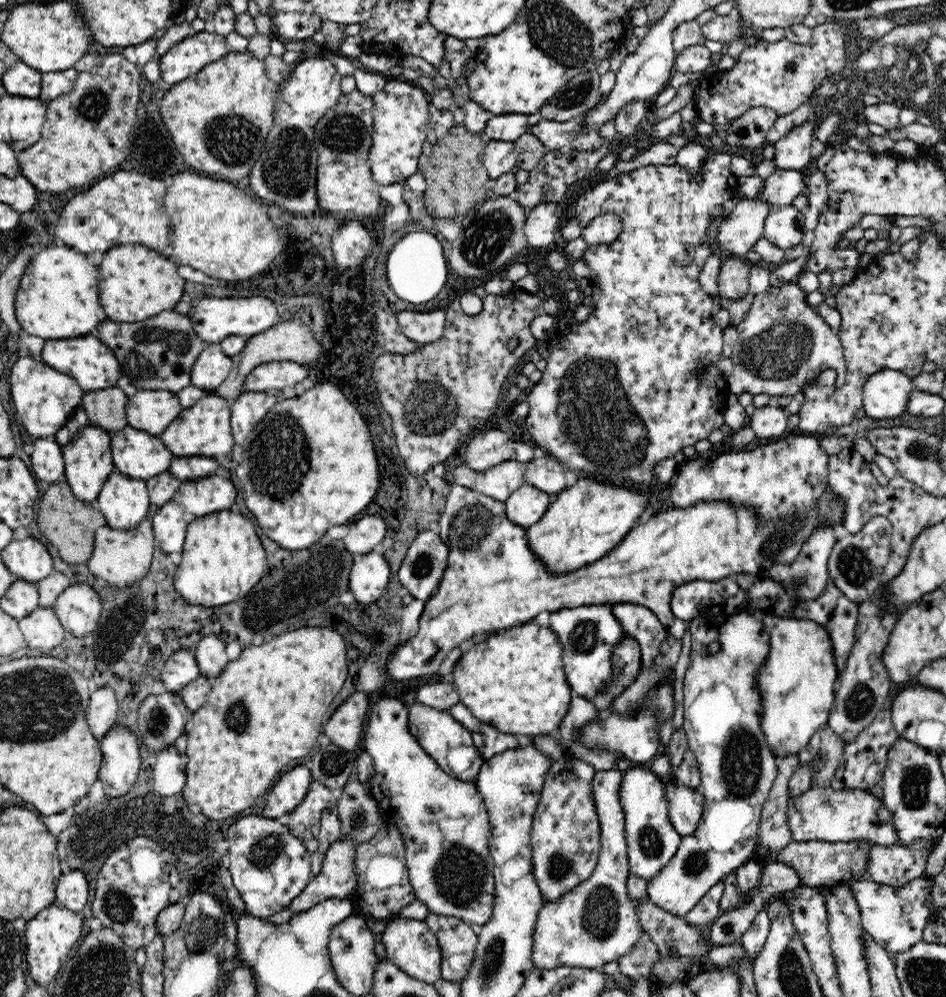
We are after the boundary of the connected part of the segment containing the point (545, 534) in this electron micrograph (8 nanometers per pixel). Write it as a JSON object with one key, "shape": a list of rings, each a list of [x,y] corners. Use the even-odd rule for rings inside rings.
{"shape":[[[579,476],[576,484],[562,490],[545,515],[527,528],[527,541],[531,549],[544,560],[544,565],[548,565],[548,571],[572,572],[592,564],[592,560],[600,560],[600,556],[606,556],[610,548],[620,544],[634,524],[643,520],[645,516],[642,512],[646,506],[648,498],[637,490]]]}

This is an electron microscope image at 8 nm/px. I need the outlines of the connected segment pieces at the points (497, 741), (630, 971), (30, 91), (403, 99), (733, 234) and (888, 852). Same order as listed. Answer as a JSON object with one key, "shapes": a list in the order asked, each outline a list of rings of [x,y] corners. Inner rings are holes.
{"shapes":[[[[454,704],[448,708],[449,714],[456,720],[460,721],[470,732],[473,740],[473,745],[477,751],[481,752],[484,759],[490,758],[492,754],[504,752],[508,748],[516,748],[520,746],[520,742],[516,736],[510,733],[500,732],[480,720],[476,720],[470,709],[464,704]]],[[[644,933],[632,954],[622,956],[617,962],[622,976],[635,981],[640,977],[648,978],[651,967],[661,958],[656,945],[650,942],[649,937]]],[[[15,62],[1,74],[8,95],[38,98],[41,93],[41,73],[25,62]]],[[[387,81],[372,97],[373,135],[367,161],[378,185],[400,182],[418,172],[418,158],[426,148],[430,96],[416,83]]],[[[738,195],[736,204],[725,217],[717,232],[720,248],[732,252],[736,257],[743,257],[750,252],[755,242],[765,236],[764,227],[771,205],[762,198],[746,198]]],[[[900,840],[891,847],[871,845],[868,848],[866,864],[864,864],[864,876],[888,886],[902,886],[902,884],[906,884],[906,882],[910,882],[914,878],[925,875],[924,870],[926,870],[926,858],[928,858],[928,855],[925,846],[921,850],[911,850],[909,847],[902,847]]]]}

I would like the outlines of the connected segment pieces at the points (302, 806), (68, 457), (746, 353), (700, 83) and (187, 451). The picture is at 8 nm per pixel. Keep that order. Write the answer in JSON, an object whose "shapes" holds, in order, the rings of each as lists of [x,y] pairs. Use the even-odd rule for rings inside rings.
{"shapes":[[[[312,781],[304,800],[289,813],[290,832],[299,838],[310,854],[319,847],[320,814],[322,810],[336,811],[338,792],[318,781]]],[[[87,426],[68,445],[62,447],[62,454],[65,481],[72,493],[82,503],[95,504],[104,482],[110,474],[116,472],[111,451],[111,435],[102,428]]],[[[794,280],[754,295],[744,320],[735,326],[739,337],[731,354],[733,370],[726,377],[730,392],[794,396],[802,392],[804,384],[827,371],[836,379],[836,386],[844,381],[846,365],[842,343],[816,309],[806,303],[806,295]]],[[[828,20],[825,24],[816,25],[808,44],[796,44],[786,38],[777,42],[768,42],[757,36],[754,43],[748,45],[739,54],[738,60],[731,70],[706,72],[702,78],[698,78],[692,102],[694,102],[699,120],[708,122],[714,127],[717,124],[728,126],[735,118],[756,106],[771,108],[778,113],[778,116],[794,112],[802,104],[808,102],[812,92],[821,86],[824,79],[833,81],[837,77],[841,77],[841,72],[846,64],[844,34],[847,25],[848,23],[838,20]]],[[[208,393],[194,406],[185,408],[160,435],[162,443],[176,457],[230,455],[235,445],[231,430],[231,401]]]]}

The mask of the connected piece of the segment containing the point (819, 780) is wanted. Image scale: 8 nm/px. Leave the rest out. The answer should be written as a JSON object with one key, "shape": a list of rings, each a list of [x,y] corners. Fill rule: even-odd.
{"shape":[[[826,724],[816,732],[798,754],[798,767],[808,765],[812,771],[810,789],[828,787],[842,763],[844,741]]]}

